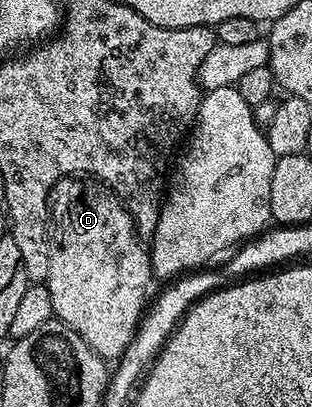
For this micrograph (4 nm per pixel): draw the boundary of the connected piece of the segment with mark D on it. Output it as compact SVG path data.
M81 175L65 176L54 184L48 204L50 261L44 281L48 294L52 294L52 310L57 319L76 330L95 354L107 362L117 362L127 355L148 304L146 291L150 288L152 269L149 251L144 244L142 248L141 242L125 203L105 184Z

